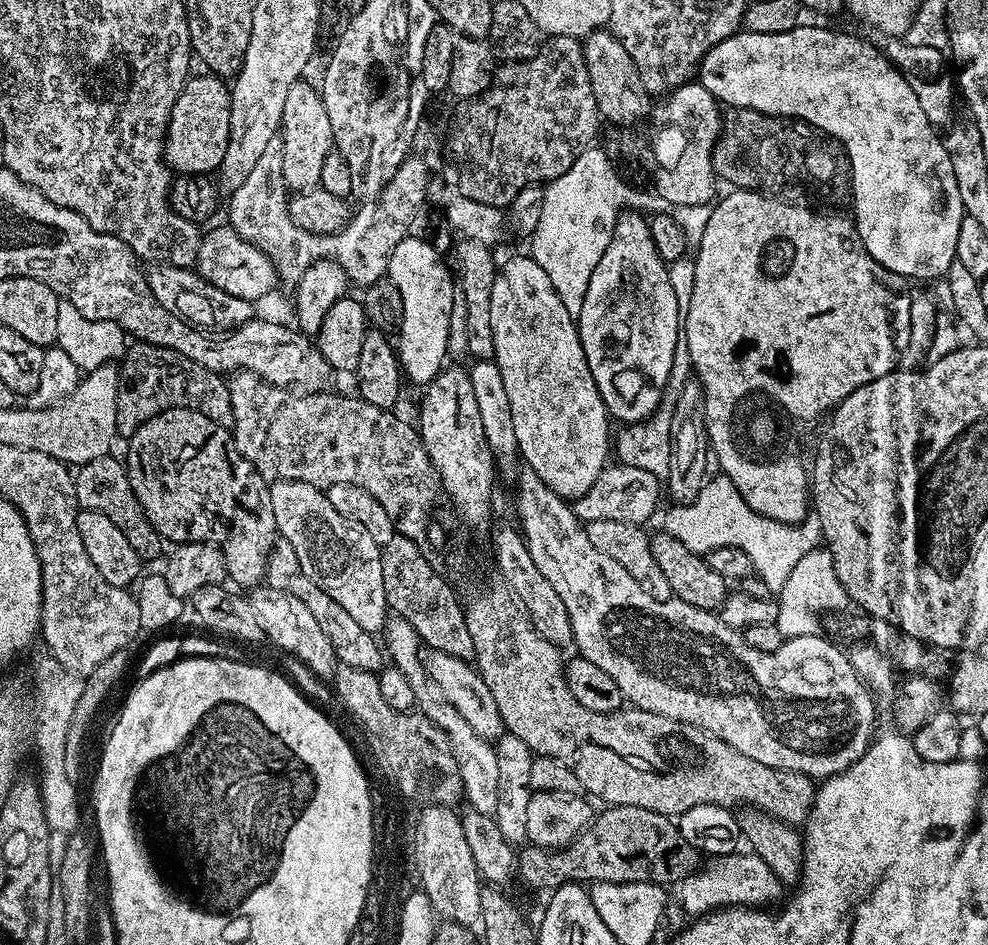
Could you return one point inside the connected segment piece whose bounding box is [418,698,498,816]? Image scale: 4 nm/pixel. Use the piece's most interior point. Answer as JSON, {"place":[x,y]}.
{"place":[477,762]}

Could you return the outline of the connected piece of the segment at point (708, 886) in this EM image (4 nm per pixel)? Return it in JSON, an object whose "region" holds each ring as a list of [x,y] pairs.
{"region":[[[737,850],[709,864],[712,864],[709,868],[701,867],[679,885],[680,904],[689,912],[689,917],[699,918],[729,906],[768,906],[780,896],[782,885],[774,870],[751,850]]]}

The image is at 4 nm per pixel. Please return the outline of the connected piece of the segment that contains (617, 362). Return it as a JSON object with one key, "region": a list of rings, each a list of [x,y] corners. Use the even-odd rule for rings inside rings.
{"region":[[[632,210],[621,211],[616,218],[610,246],[606,246],[606,254],[602,254],[598,266],[594,266],[590,274],[590,286],[586,286],[586,298],[578,317],[582,350],[598,386],[598,394],[608,408],[609,417],[613,421],[621,420],[624,426],[647,419],[659,406],[670,376],[675,342],[682,329],[682,309],[670,286],[669,265],[665,264],[658,250],[654,250],[648,220],[628,211]]]}

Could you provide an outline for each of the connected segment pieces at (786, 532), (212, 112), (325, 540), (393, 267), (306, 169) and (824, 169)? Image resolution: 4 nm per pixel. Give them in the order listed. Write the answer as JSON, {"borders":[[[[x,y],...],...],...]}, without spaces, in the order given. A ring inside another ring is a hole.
{"borders":[[[[727,475],[714,476],[705,483],[704,489],[691,504],[672,506],[664,516],[663,531],[678,538],[678,542],[682,542],[686,550],[701,554],[706,554],[718,546],[734,546],[742,550],[742,554],[750,558],[753,573],[770,589],[779,590],[796,563],[809,554],[810,550],[821,547],[820,525],[816,523],[815,515],[805,516],[795,526],[766,520],[754,510],[750,510],[750,506],[746,506],[742,494],[738,494]]],[[[193,75],[184,83],[182,94],[178,94],[178,102],[174,102],[168,119],[164,160],[176,174],[202,176],[215,173],[226,156],[226,146],[230,142],[232,93],[229,85],[219,76],[203,75]]],[[[274,480],[268,493],[270,506],[274,506],[279,539],[294,548],[302,572],[334,598],[363,630],[379,633],[390,616],[386,590],[382,586],[381,545],[376,544],[358,522],[338,514],[338,510],[330,506],[327,491],[297,480]]],[[[409,234],[398,246],[394,246],[394,254],[390,254],[390,262],[386,278],[398,286],[398,294],[402,294],[402,314],[404,321],[400,324],[398,335],[394,340],[396,355],[400,358],[400,371],[419,386],[426,386],[445,367],[449,359],[447,352],[447,334],[450,327],[450,312],[454,301],[454,294],[458,290],[454,279],[453,269],[445,257],[438,250],[434,250],[432,243],[416,234]]],[[[301,78],[290,86],[286,94],[286,106],[282,106],[282,122],[279,135],[284,138],[284,153],[282,154],[282,174],[284,185],[293,193],[305,192],[308,188],[319,185],[322,178],[322,161],[326,154],[334,150],[330,118],[326,115],[326,106],[320,97],[319,87],[315,83],[307,84],[307,79]]],[[[728,108],[723,113],[720,136],[712,152],[715,175],[736,190],[759,190],[775,193],[799,176],[808,175],[816,184],[847,189],[850,184],[848,156],[837,140],[818,135],[805,120],[771,116],[749,108]]]]}

